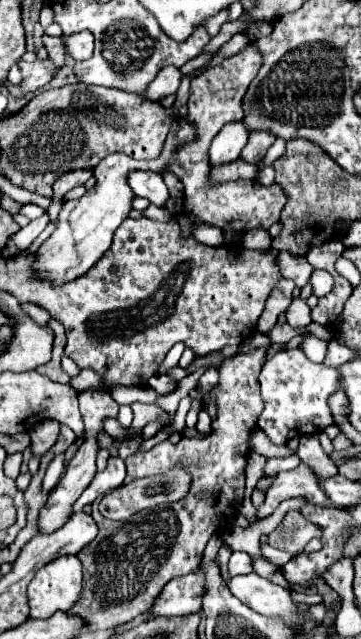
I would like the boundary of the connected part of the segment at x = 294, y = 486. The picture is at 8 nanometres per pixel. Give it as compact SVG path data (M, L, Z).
M301 463L293 471L279 473L273 479L273 483L269 485L269 489L265 491L265 502L257 509L257 520L271 515L281 501L291 499L291 497L299 497L299 495L307 497L315 505L323 505L323 507L331 505L331 499L327 499L327 495L319 491L319 487L317 487L315 481L317 481L317 475L305 463Z

